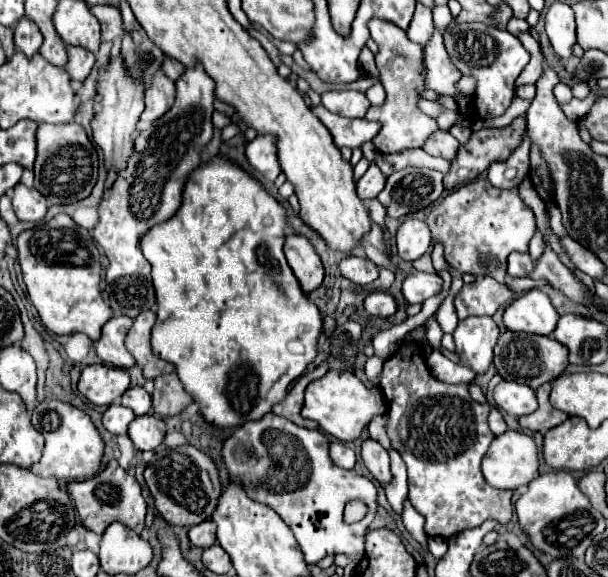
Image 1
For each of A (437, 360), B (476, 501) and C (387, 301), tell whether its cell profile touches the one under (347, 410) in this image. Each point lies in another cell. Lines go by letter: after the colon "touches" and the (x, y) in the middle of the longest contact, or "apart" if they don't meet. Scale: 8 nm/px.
A: apart
B: touches (383, 396)
C: apart

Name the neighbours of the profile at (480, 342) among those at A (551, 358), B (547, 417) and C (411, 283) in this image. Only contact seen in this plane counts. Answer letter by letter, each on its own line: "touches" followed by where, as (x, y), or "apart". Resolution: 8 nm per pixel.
A: touches (493, 348)
B: apart
C: apart

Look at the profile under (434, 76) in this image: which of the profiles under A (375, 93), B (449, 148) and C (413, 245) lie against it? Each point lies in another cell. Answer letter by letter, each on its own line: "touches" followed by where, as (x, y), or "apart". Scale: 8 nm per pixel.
A: apart
B: apart
C: apart

